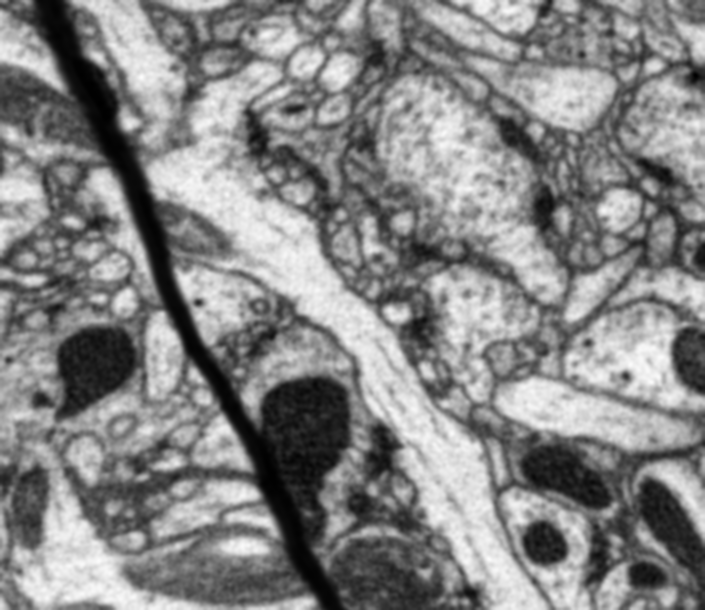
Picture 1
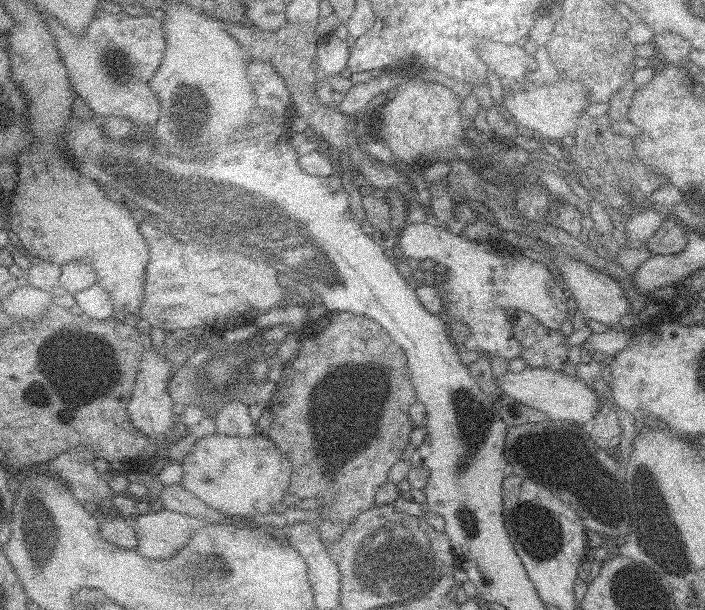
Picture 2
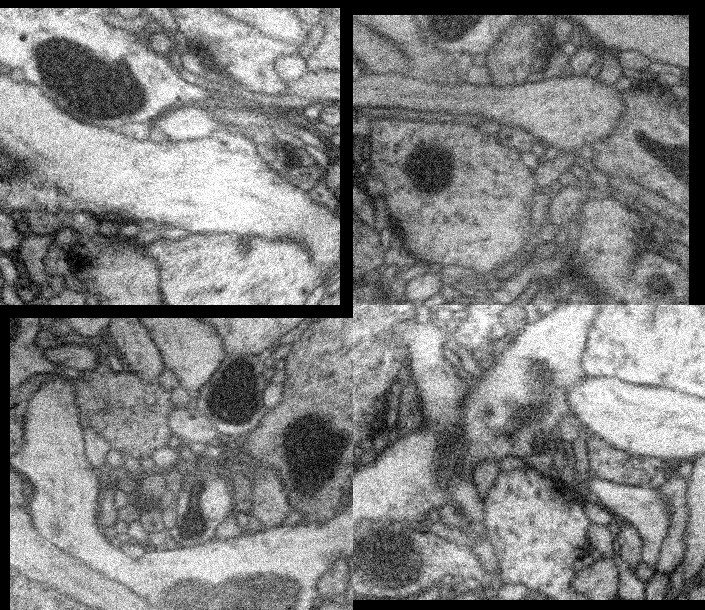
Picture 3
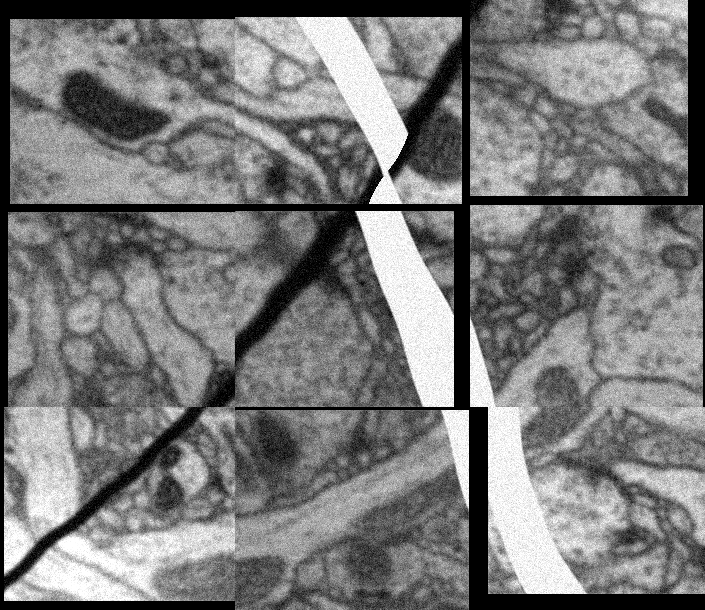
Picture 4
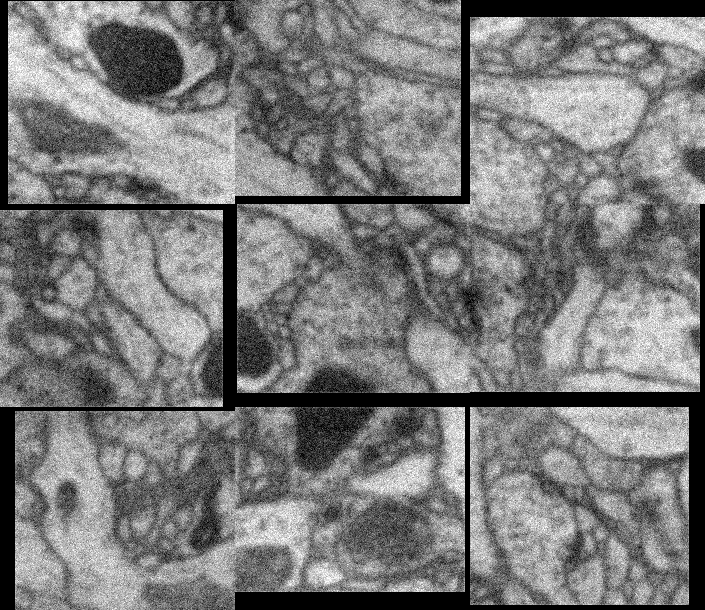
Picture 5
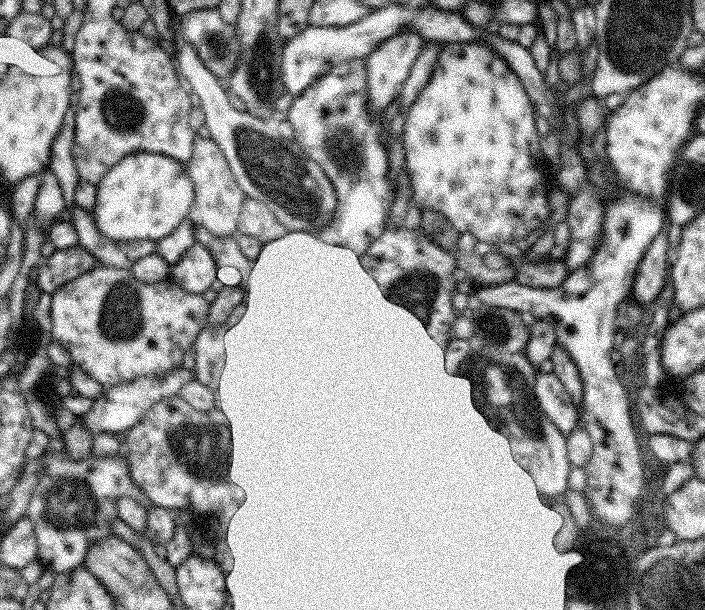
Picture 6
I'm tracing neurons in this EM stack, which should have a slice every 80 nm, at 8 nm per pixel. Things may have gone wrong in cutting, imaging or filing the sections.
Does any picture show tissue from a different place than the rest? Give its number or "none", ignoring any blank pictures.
6

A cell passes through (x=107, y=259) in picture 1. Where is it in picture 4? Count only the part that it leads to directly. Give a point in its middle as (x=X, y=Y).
(x=85, y=315)

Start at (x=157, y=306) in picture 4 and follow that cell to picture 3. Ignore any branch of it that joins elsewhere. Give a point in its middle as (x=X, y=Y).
(x=113, y=268)

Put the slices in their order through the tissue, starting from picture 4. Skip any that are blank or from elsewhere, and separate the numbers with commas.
4, 3, 5, 1, 2

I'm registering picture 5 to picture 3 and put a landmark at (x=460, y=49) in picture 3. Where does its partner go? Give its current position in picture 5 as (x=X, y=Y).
(x=454, y=13)

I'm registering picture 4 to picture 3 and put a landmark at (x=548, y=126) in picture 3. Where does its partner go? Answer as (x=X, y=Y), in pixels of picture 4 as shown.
(x=553, y=86)

